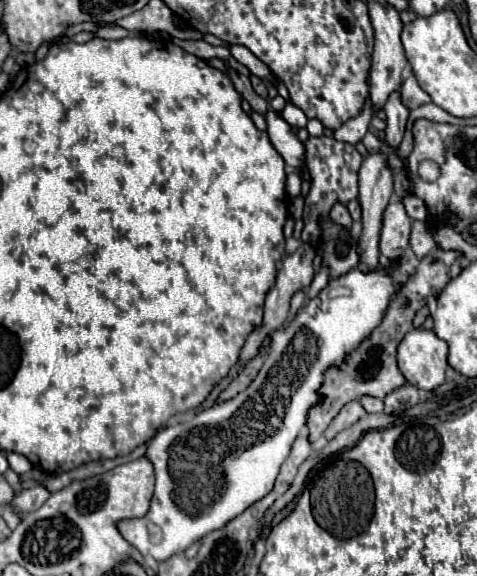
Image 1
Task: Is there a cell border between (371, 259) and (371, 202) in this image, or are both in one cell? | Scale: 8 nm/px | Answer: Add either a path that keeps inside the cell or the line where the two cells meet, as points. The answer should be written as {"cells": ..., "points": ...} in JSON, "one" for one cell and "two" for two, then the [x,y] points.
{"cells":"one","points":[[371,231]]}

